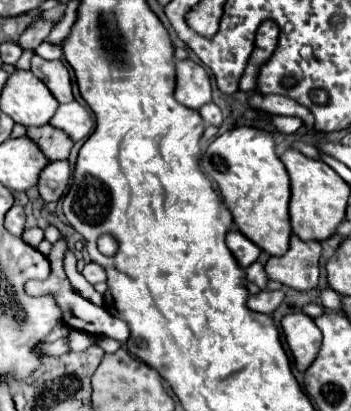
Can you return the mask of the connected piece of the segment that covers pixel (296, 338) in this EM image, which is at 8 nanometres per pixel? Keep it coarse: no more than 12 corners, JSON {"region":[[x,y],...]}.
{"region":[[303,312],[283,316],[285,340],[305,372],[321,346],[319,328]]}

